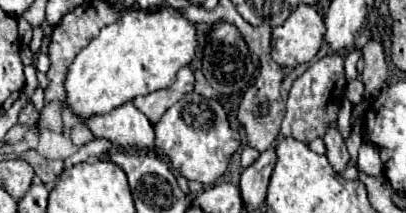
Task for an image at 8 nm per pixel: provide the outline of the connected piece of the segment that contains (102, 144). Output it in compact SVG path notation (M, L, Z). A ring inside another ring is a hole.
M105 138L91 140L91 142L87 142L85 146L81 146L79 152L75 152L73 156L69 156L69 158L65 160L65 168L71 168L71 166L75 166L75 164L79 164L79 162L89 162L89 160L93 160L95 156L99 156L101 152L109 150L111 146L113 146L113 144L111 144L109 140L105 140Z

